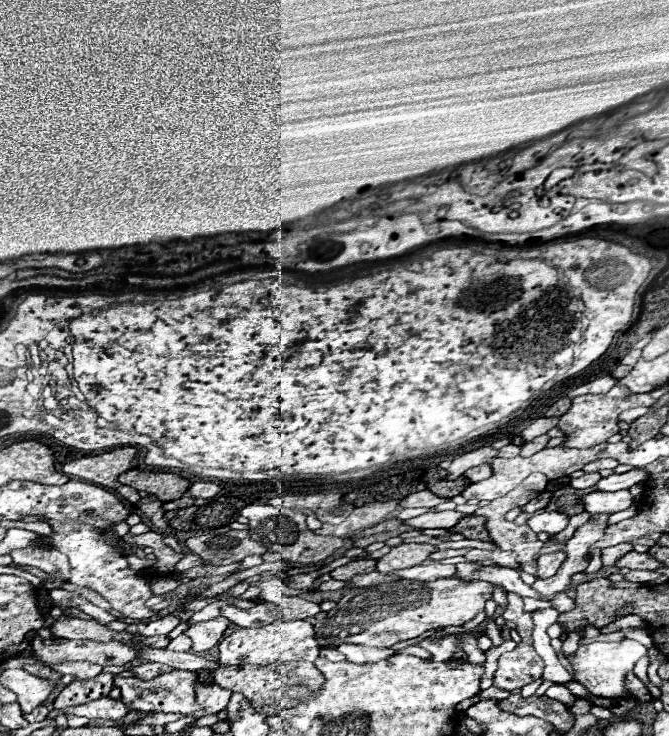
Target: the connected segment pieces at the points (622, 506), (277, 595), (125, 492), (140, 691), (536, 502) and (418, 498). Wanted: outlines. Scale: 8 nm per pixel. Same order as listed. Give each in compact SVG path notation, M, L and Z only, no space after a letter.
M593 490L587 496L583 496L583 504L589 514L615 514L627 510L633 504L633 498L629 496L629 490L617 490L617 492Z
M261 580L255 584L261 588L261 598L275 604L281 600L281 596L287 596L291 592L281 580Z
M115 448L103 454L89 454L75 458L67 464L63 464L63 472L71 478L79 478L85 482L93 482L97 486L103 486L115 494L119 494L123 500L127 500L131 506L139 500L139 492L131 486L123 486L117 482L119 474L127 472L131 468L131 460L135 456L135 448Z
M171 670L165 674L159 674L157 678L143 682L133 676L129 678L115 678L115 684L121 688L123 700L129 708L133 710L161 710L161 712L179 712L179 714L191 714L199 710L195 706L195 684L197 684L197 674L187 672L187 670Z
M541 492L537 498L533 498L529 504L525 504L521 510L523 512L537 512L537 510L541 510L541 508L545 508L547 506L547 502L551 500L551 492Z
M423 490L423 492L417 492L417 494L411 494L407 498L403 498L399 502L401 508L409 508L409 506L425 506L425 508L435 508L437 504L445 502L445 498L439 498L437 494L429 492L429 490Z

